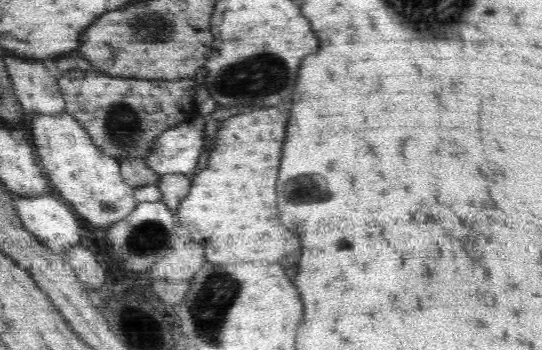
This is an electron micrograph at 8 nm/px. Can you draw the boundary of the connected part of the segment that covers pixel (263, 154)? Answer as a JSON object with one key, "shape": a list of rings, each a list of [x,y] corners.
{"shape":[[[262,107],[246,115],[230,117],[218,129],[208,167],[193,177],[190,192],[173,213],[191,240],[204,247],[208,263],[224,265],[234,261],[234,265],[267,265],[267,259],[274,263],[300,247],[298,237],[280,223],[276,209],[278,197],[274,187],[280,151],[286,139],[286,123],[286,109]]]}

